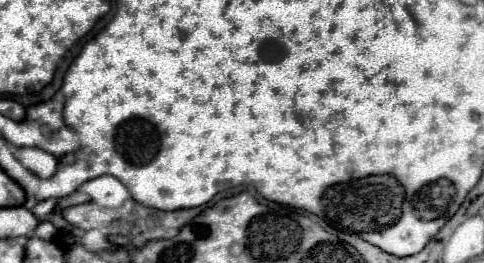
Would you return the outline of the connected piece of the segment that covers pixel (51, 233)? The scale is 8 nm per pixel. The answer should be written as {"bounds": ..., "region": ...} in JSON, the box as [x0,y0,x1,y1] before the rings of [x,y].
{"bounds":[35,222,57,240],"region":[[[39,222],[39,226],[35,228],[35,236],[41,240],[55,240],[57,238],[57,228],[51,222]]]}

